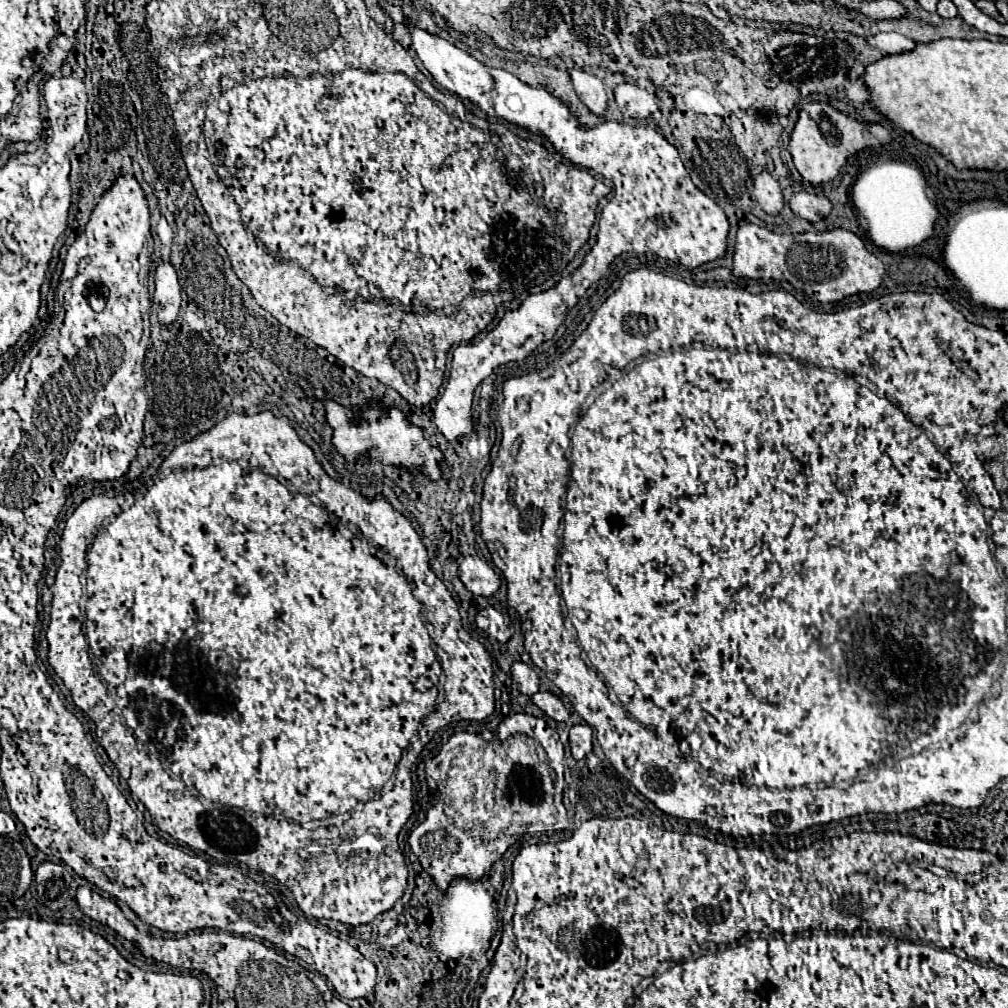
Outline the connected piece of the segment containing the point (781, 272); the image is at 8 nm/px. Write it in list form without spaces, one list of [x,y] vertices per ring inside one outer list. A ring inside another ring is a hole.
[[[745,224],[737,232],[731,272],[737,278],[787,280],[817,302],[839,302],[859,292],[873,292],[883,282],[885,268],[881,260],[867,252],[863,242],[845,228],[785,236],[773,234],[757,224]]]

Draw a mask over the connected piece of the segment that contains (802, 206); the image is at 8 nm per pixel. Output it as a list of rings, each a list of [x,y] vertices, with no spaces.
[[[799,192],[799,194],[793,194],[791,198],[791,210],[799,218],[805,218],[809,222],[819,222],[821,218],[829,216],[831,202],[825,196]]]

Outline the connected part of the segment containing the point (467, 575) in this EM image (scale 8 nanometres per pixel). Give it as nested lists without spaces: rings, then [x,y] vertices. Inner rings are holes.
[[[465,556],[459,564],[459,578],[477,596],[493,596],[501,584],[499,574],[479,556]]]

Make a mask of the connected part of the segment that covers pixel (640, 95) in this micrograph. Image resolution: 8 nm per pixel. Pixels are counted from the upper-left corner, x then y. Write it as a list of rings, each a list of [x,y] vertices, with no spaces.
[[[625,82],[625,84],[619,84],[615,88],[615,100],[617,100],[617,106],[621,110],[621,114],[625,118],[637,118],[637,120],[645,120],[653,114],[655,110],[655,102],[653,102],[653,96],[631,84],[631,82]]]

